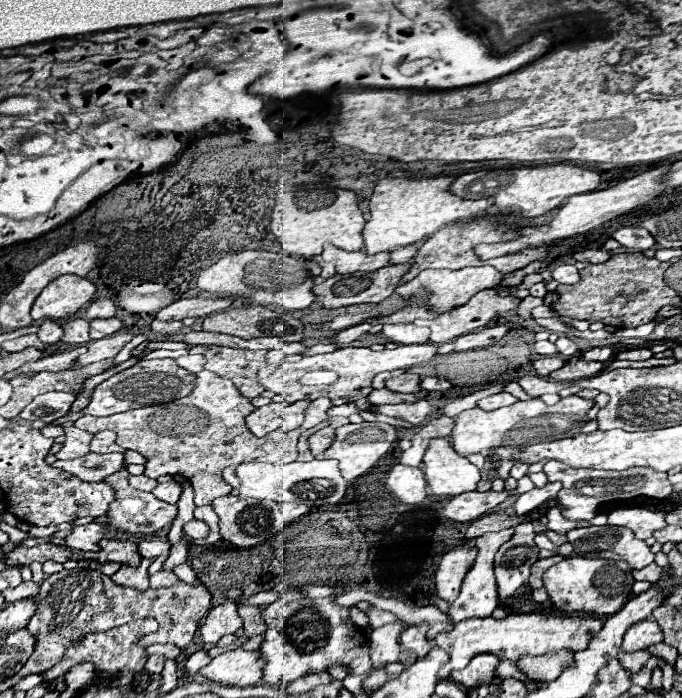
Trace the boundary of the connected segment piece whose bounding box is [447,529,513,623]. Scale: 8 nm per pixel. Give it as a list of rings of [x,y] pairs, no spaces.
[[[503,529],[497,533],[485,533],[481,537],[475,539],[475,547],[477,547],[477,559],[473,563],[473,567],[469,569],[469,573],[463,579],[461,585],[461,593],[459,597],[451,603],[449,607],[449,619],[453,623],[461,621],[461,619],[469,619],[469,617],[489,617],[493,613],[493,609],[497,607],[497,587],[495,587],[495,577],[493,577],[493,557],[497,553],[497,549],[509,541],[513,535],[513,529]]]

